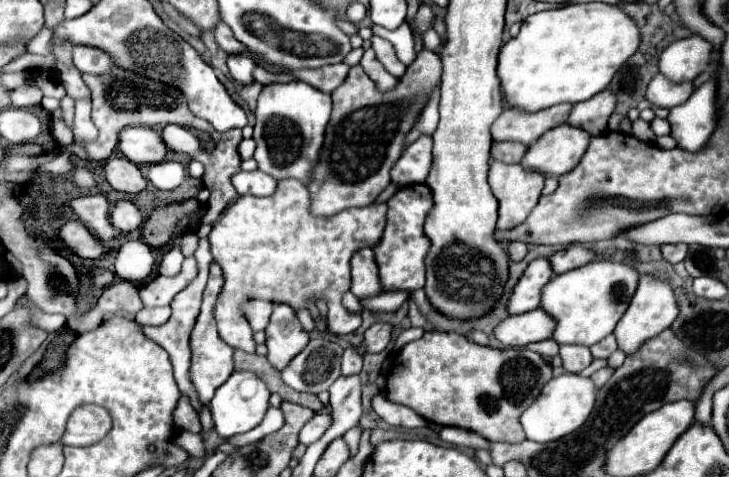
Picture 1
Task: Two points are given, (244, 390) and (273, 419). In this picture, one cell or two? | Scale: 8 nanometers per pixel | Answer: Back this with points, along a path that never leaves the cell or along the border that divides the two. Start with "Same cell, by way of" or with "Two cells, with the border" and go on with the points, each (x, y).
Two cells, with the border (225, 439), (249, 432), (257, 425), (260, 425), (270, 406)

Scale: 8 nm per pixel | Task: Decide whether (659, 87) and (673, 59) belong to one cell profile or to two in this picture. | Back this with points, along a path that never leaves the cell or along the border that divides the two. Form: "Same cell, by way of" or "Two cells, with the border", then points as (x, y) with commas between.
Two cells, with the border (659, 74), (664, 75), (666, 78), (668, 78), (669, 81), (676, 83), (692, 82)

